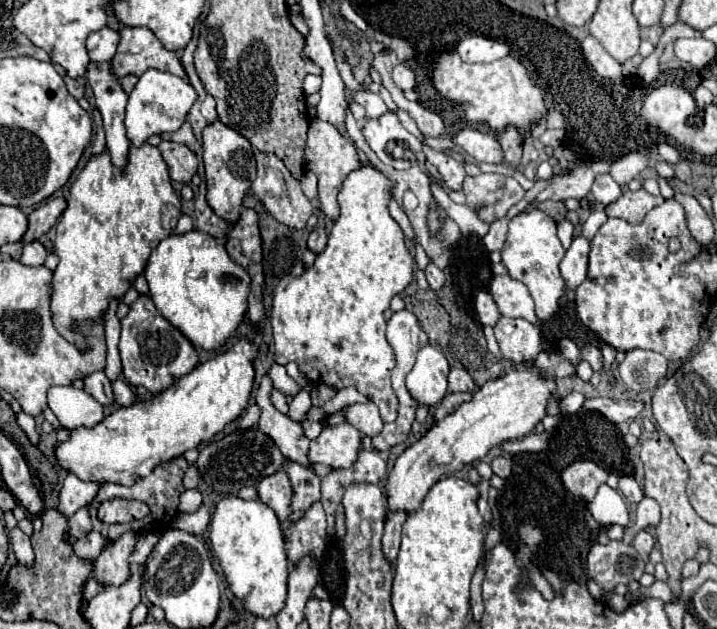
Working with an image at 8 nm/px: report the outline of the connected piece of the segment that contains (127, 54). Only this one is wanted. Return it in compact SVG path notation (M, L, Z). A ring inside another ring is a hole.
M121 27L119 37L117 53L111 59L111 71L119 79L125 75L139 77L147 69L159 69L189 81L179 57L165 49L147 27Z

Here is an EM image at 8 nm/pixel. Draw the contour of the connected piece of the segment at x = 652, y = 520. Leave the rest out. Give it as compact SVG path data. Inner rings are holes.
M643 497L637 505L635 525L639 529L645 529L645 527L655 527L657 523L659 523L659 503L651 497Z

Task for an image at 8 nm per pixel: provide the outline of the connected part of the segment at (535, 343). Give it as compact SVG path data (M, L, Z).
M501 317L495 325L495 337L505 359L513 363L529 363L543 351L541 331L527 319Z

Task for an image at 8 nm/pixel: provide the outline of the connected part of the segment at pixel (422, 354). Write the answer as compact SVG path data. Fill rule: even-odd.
M425 345L417 353L415 367L409 371L405 387L419 405L433 407L447 393L447 375L449 375L449 363L445 355L439 349Z

